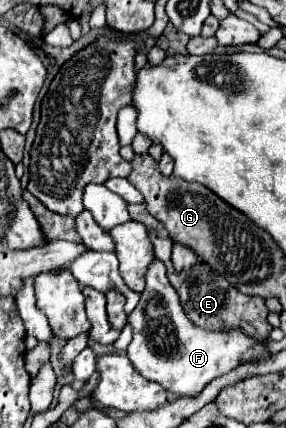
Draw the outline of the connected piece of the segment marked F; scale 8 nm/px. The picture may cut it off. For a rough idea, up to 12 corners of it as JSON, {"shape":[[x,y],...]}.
{"shape":[[160,260],[126,322],[146,380],[178,398],[270,358],[240,328],[194,326]]}

